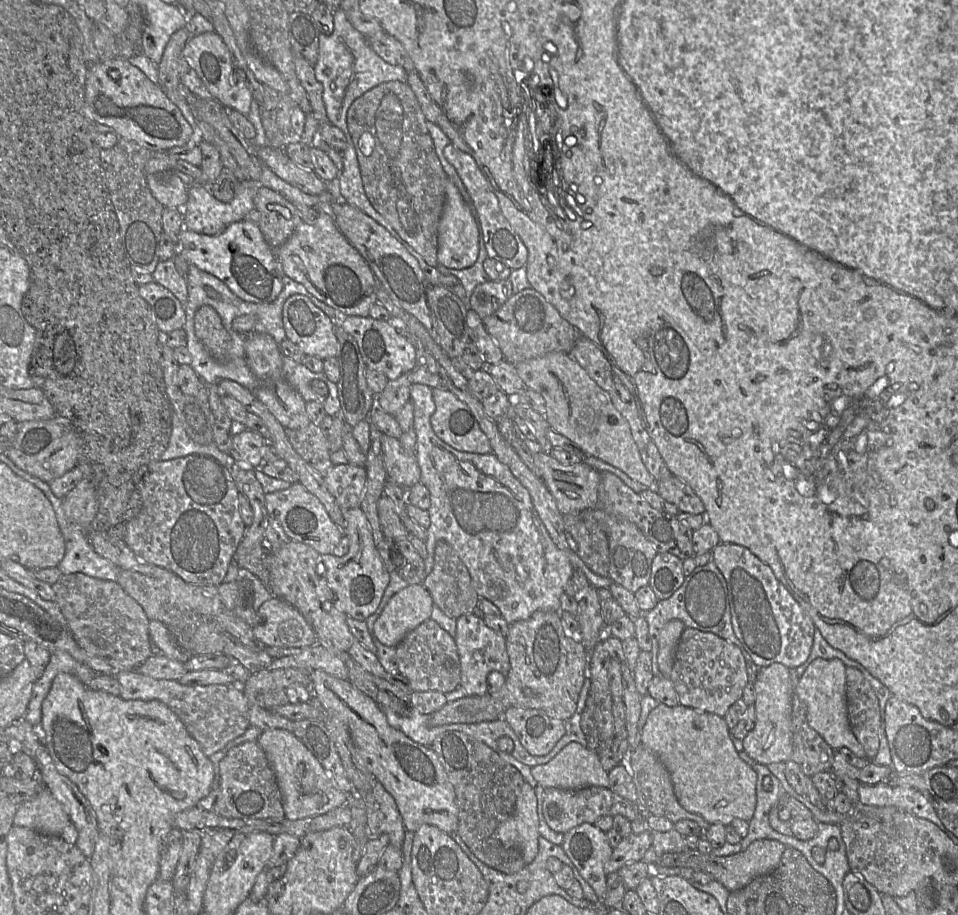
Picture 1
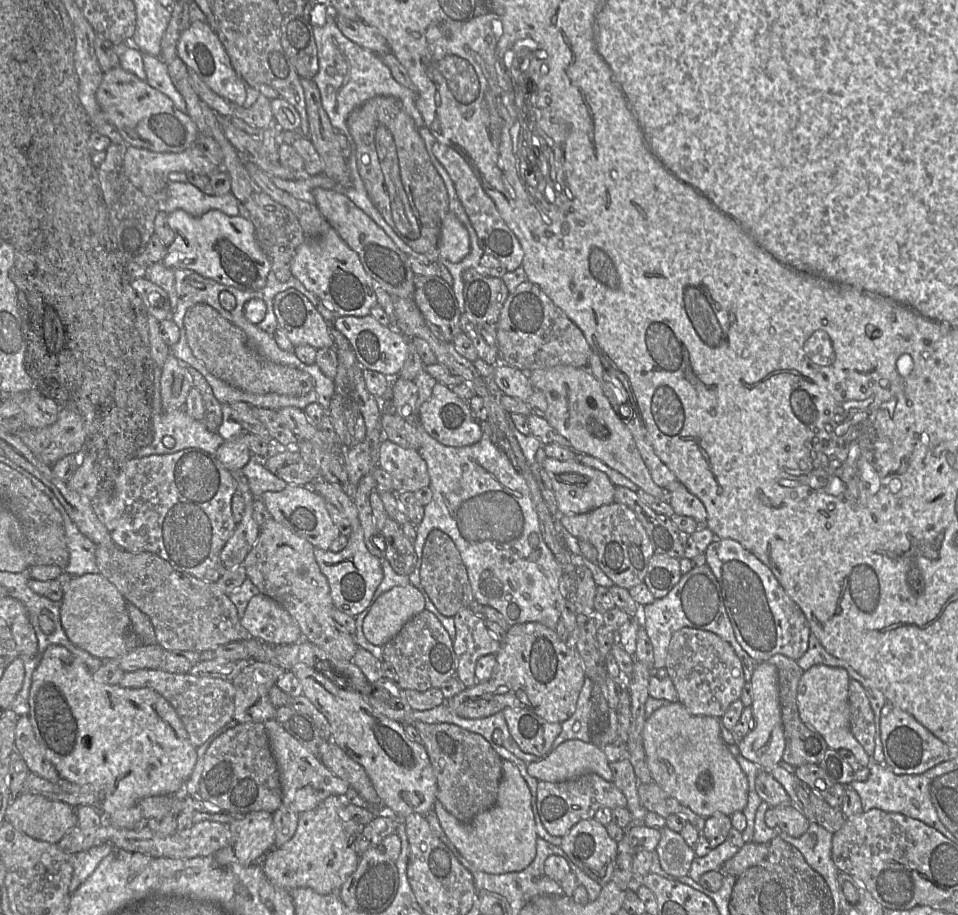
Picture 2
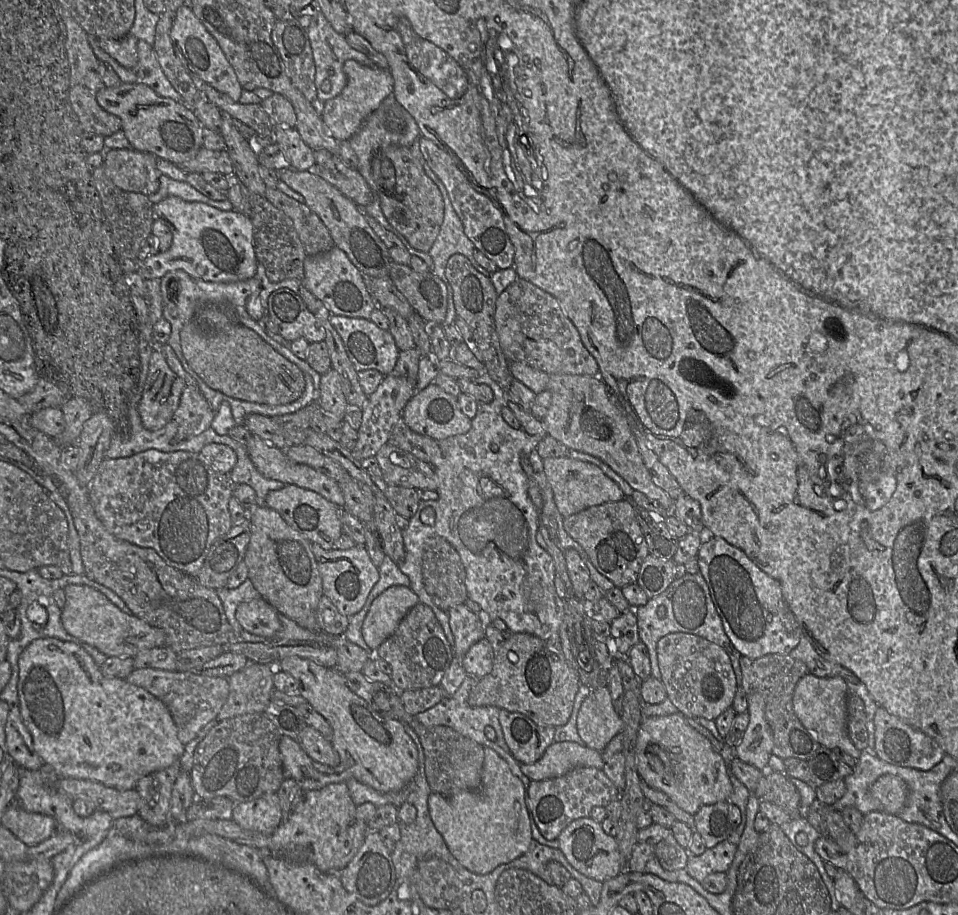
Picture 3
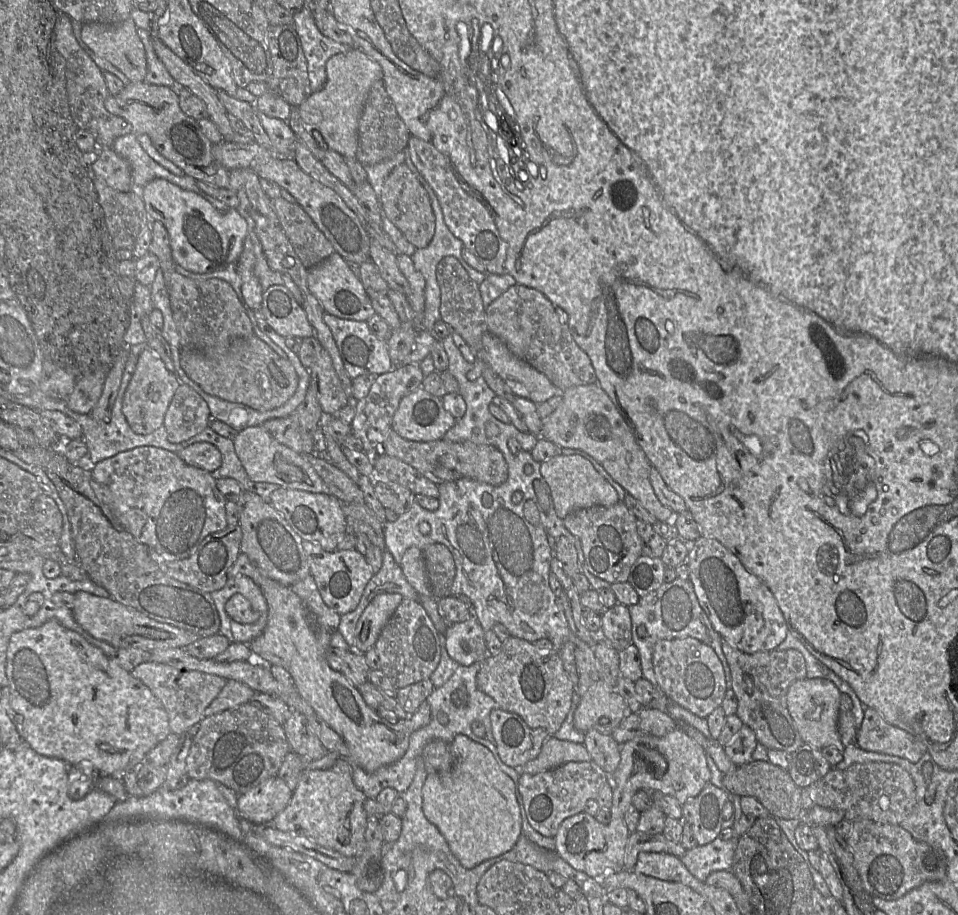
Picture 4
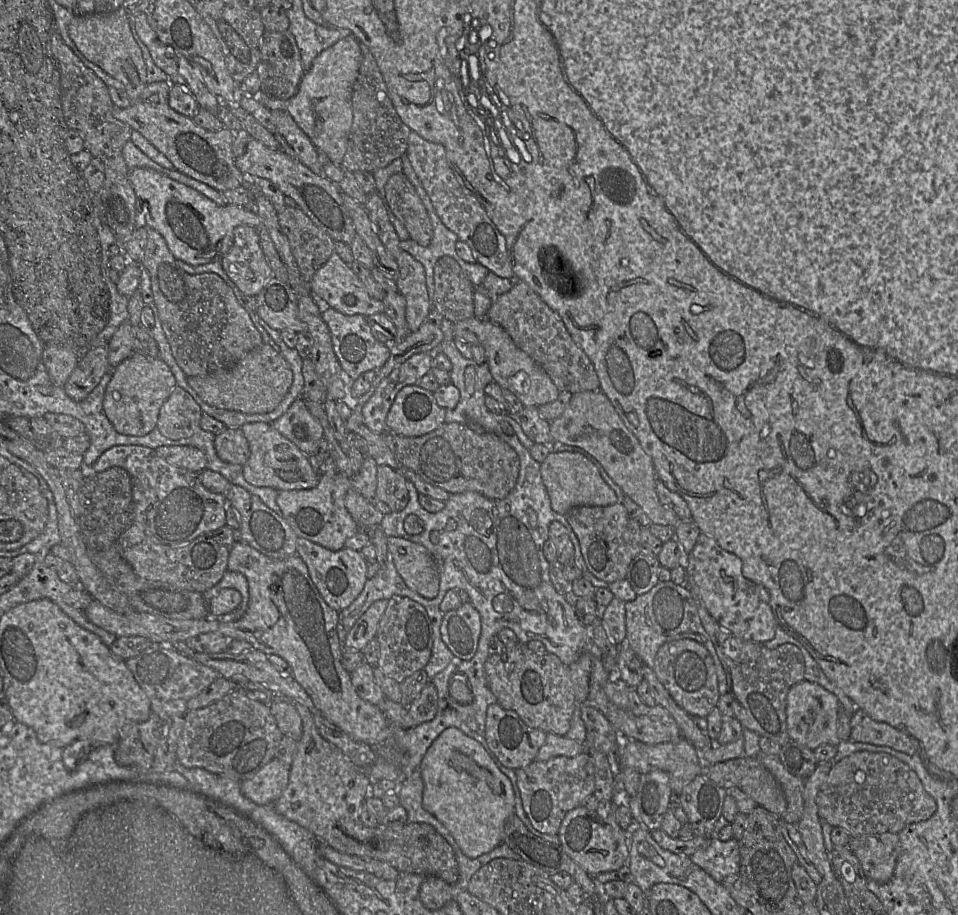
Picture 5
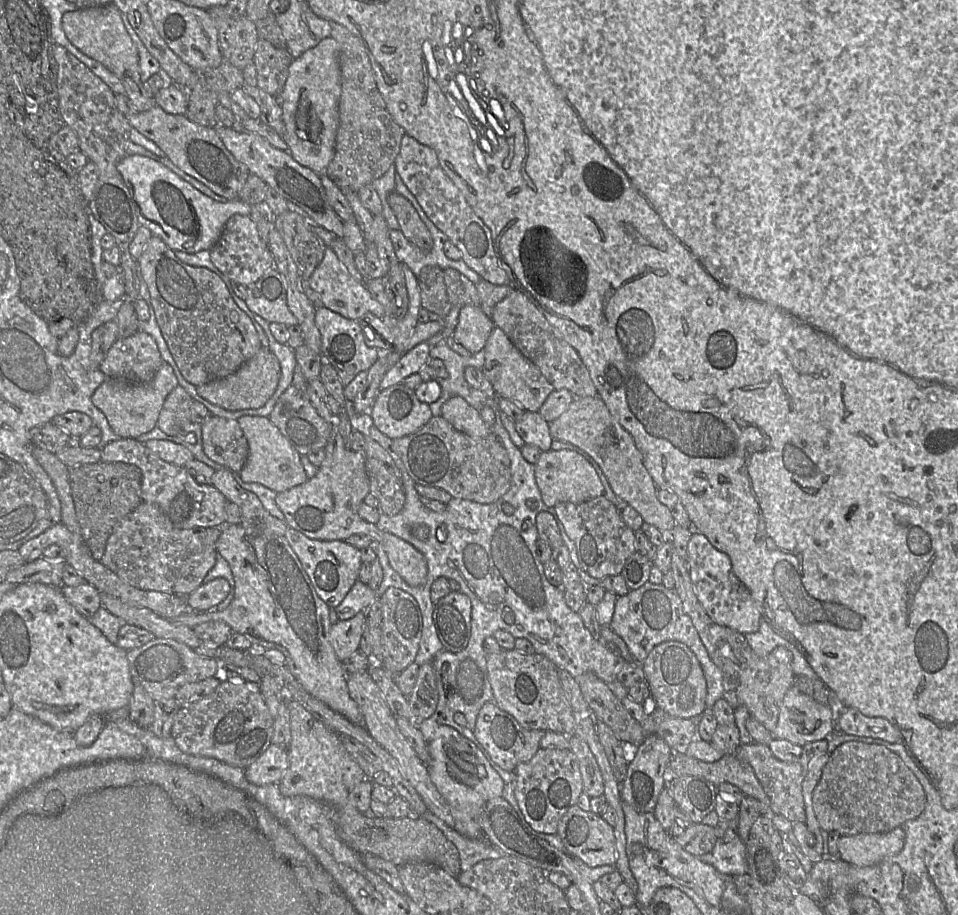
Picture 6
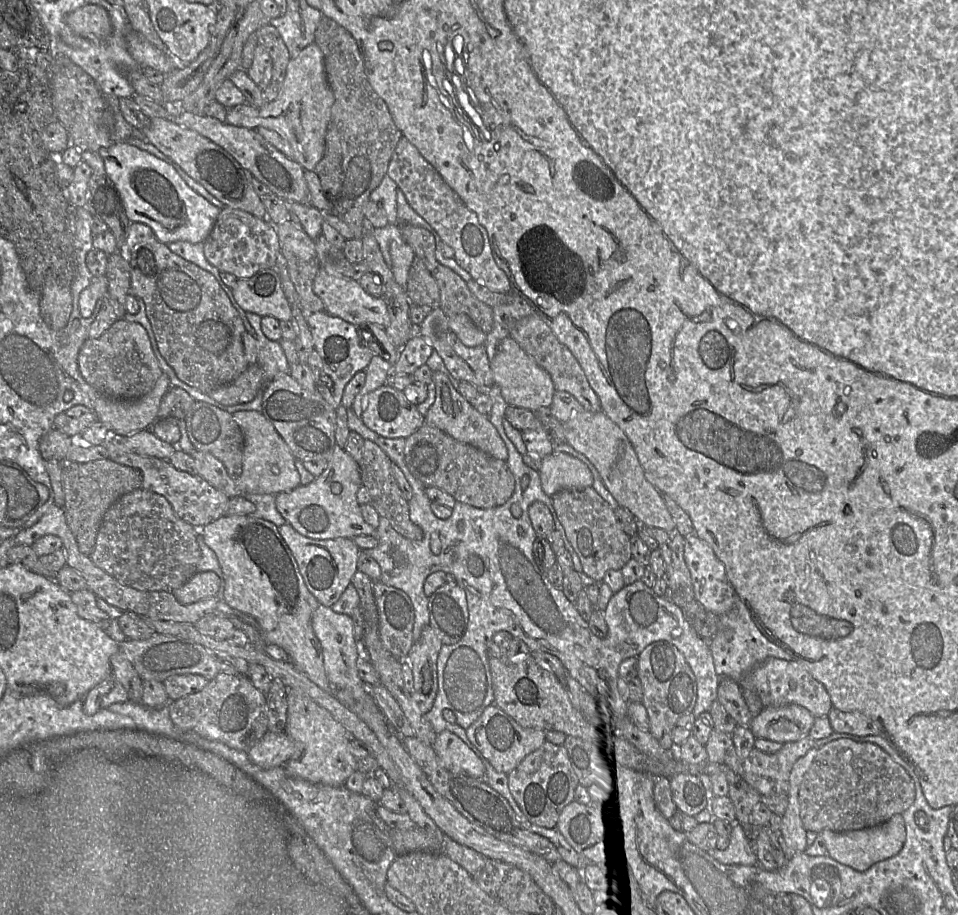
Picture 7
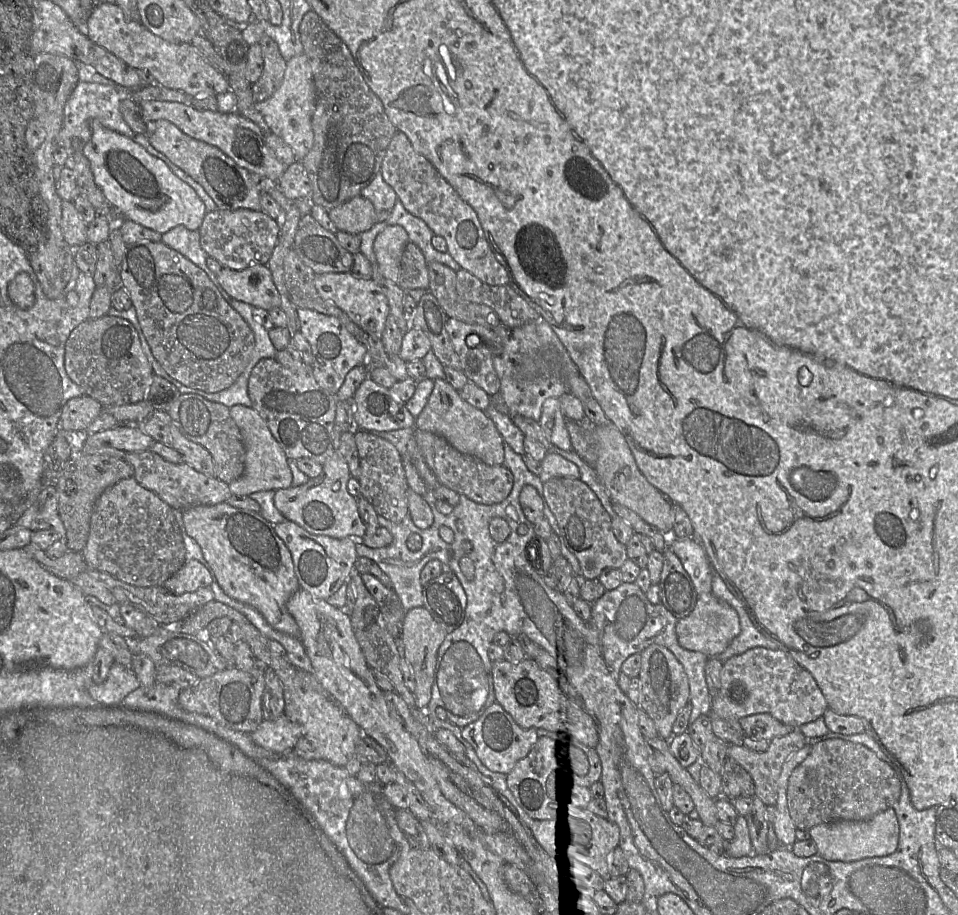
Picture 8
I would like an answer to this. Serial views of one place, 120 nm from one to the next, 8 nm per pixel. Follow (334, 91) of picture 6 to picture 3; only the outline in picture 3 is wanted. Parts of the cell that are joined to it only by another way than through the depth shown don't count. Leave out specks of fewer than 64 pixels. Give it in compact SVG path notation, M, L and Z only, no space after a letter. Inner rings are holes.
M355 60L344 62L347 78L344 89L336 97L319 105L319 114L327 132L337 141L350 140L368 116L393 92L393 78L388 69L366 66Z

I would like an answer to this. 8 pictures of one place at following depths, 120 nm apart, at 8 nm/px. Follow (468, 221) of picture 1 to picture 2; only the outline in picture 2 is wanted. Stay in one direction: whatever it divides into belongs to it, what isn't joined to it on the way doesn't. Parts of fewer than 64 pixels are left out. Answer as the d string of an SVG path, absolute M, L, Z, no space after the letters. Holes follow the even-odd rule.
M448 211L443 220L439 237L439 257L452 263L462 261L470 252L470 238L457 216Z

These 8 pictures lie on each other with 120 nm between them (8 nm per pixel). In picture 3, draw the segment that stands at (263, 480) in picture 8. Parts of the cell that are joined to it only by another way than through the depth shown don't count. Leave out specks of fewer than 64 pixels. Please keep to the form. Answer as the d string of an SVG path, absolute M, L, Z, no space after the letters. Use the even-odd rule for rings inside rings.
M252 434L245 447L251 461L264 477L317 492L343 508L343 493L340 485L333 479L308 465L289 460L282 450L257 435Z

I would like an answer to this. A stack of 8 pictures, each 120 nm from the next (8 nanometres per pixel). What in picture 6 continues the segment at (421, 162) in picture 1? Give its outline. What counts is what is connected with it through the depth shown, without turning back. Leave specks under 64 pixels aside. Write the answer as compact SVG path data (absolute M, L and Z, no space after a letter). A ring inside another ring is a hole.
M393 191L388 196L388 203L400 225L400 231L409 242L423 252L433 248L433 238L425 223L411 202L401 194Z

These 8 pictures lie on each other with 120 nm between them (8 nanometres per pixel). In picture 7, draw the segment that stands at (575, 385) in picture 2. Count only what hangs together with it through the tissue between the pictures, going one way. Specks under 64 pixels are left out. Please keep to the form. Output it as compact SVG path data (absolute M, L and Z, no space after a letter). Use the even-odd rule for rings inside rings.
M583 410L563 423L565 442L583 454L597 469L603 484L620 507L629 510L642 526L674 533L675 522L661 492L645 478L635 450L625 433L601 410Z

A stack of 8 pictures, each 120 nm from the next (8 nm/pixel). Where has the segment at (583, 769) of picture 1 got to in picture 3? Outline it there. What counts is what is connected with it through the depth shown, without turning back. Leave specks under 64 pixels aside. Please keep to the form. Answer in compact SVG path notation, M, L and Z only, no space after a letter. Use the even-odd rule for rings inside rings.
M553 742L535 763L521 764L521 771L532 781L556 778L578 767L602 770L602 751L579 745L576 742Z

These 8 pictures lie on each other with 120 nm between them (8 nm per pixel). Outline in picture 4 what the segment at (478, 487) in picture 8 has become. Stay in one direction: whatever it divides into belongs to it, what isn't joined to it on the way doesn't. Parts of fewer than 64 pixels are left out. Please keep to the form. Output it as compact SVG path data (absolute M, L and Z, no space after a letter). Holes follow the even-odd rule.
M391 430L377 452L378 454L385 453L409 464L437 485L461 478L470 478L492 486L499 486L508 478L508 466L504 456L492 445L476 444L470 441L450 442L444 439L428 442L412 441L402 438Z

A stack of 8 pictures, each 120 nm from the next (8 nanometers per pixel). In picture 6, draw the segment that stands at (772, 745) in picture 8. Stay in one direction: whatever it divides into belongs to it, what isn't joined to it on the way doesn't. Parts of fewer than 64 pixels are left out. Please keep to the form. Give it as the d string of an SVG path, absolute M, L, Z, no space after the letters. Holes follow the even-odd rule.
M827 740L807 743L802 747L800 758L787 763L777 759L767 745L759 743L740 744L734 752L739 759L747 762L770 800L770 808L775 815L781 815L792 823L804 822L806 819L802 783L807 774L808 764L813 758L825 754L828 750Z

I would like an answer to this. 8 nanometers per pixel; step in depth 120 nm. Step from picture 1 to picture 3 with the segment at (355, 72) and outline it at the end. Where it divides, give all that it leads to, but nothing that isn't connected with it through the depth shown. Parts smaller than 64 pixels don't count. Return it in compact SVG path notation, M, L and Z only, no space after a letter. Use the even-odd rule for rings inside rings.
M323 13L310 17L310 23L306 28L313 52L315 63L315 86L317 90L317 105L323 104L341 93L347 78L343 71L344 62L355 60L366 66L376 66L366 55L352 48L346 41L345 36L339 34L328 22ZM391 94L368 116L362 127L353 135L353 140L349 140L351 147L355 150L355 154L358 158L356 169L366 182L371 184L375 194L378 194L378 187L373 178L371 163L376 152L386 146L401 146L409 148L414 140L419 137L421 137L420 129L415 119Z

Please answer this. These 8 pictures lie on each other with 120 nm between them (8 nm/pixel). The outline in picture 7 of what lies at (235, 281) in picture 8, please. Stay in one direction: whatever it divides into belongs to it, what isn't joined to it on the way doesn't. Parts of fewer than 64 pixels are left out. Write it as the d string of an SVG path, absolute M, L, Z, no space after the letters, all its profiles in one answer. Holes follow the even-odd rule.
M274 268L260 270L249 278L240 278L232 288L239 306L246 312L271 316L279 321L292 319L292 308Z

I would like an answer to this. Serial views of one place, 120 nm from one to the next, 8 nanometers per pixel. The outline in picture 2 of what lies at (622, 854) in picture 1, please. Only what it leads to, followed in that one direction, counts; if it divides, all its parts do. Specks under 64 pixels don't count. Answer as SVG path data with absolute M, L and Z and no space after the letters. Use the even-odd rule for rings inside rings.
M632 821L625 829L623 838L617 843L617 852L634 856L641 851L653 852L661 838L660 830L644 824L633 824Z

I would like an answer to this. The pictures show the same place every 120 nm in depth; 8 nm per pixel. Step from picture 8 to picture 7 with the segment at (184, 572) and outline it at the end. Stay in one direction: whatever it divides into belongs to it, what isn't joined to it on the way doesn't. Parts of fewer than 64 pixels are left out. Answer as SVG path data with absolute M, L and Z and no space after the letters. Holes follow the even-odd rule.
M197 572L182 587L171 593L182 604L188 605L202 599L215 597L220 586L220 578L213 572Z

